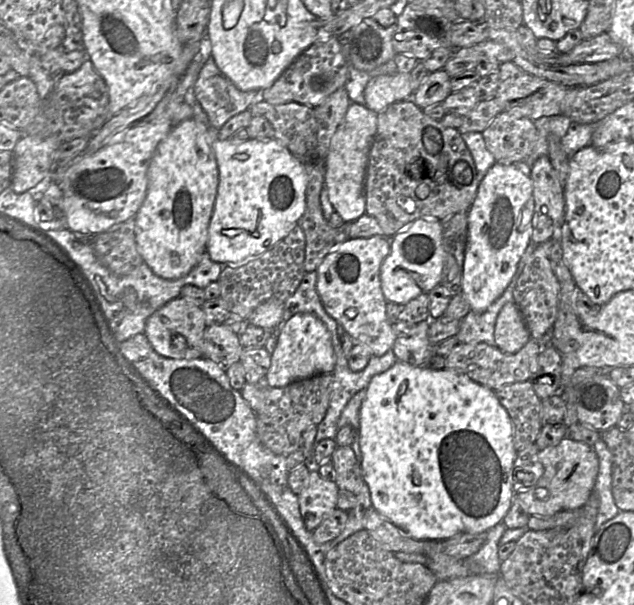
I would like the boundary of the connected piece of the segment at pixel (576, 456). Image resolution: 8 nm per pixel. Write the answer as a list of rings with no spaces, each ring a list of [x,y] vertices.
[[[563,438],[556,445],[540,450],[537,461],[543,473],[528,491],[516,493],[521,507],[530,516],[551,516],[564,510],[582,508],[592,494],[599,472],[599,459],[593,447]]]

